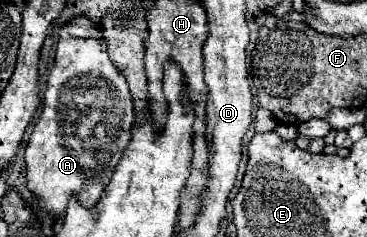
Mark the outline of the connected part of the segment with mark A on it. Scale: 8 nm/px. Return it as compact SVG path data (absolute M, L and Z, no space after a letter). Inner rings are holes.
M76 16L62 24L42 114L34 122L24 152L28 188L54 218L66 210L72 194L78 196L84 208L92 208L98 202L120 154L130 142L132 110L126 78L110 60L102 26L88 16Z

